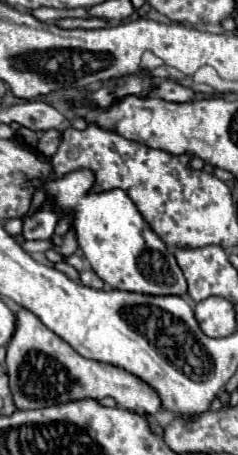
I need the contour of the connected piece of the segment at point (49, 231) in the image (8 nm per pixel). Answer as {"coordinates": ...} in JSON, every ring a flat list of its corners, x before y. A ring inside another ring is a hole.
{"coordinates":[[41,209,31,217,23,217,23,239,25,241,51,239,57,219,59,219,59,213,51,209]]}

